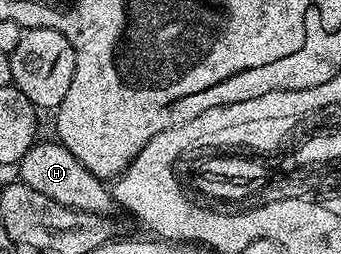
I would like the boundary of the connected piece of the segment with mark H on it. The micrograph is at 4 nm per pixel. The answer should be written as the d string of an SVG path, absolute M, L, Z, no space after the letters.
M58 140L51 142L36 141L34 146L25 152L18 162L18 181L25 183L33 192L41 192L41 196L49 196L49 200L57 200L57 204L65 204L74 210L84 210L94 214L110 215L113 207L113 194L105 187L104 179L93 176L69 148L65 148Z

